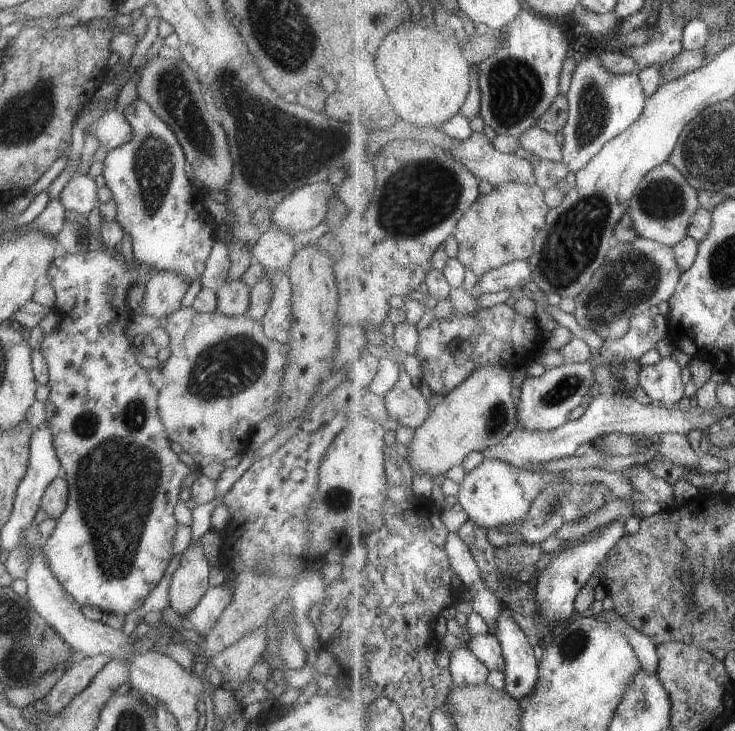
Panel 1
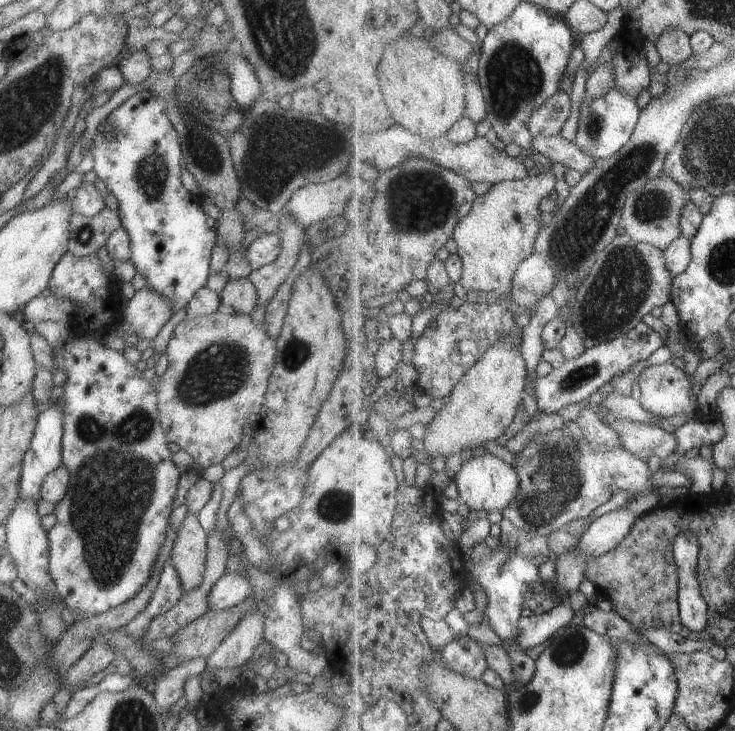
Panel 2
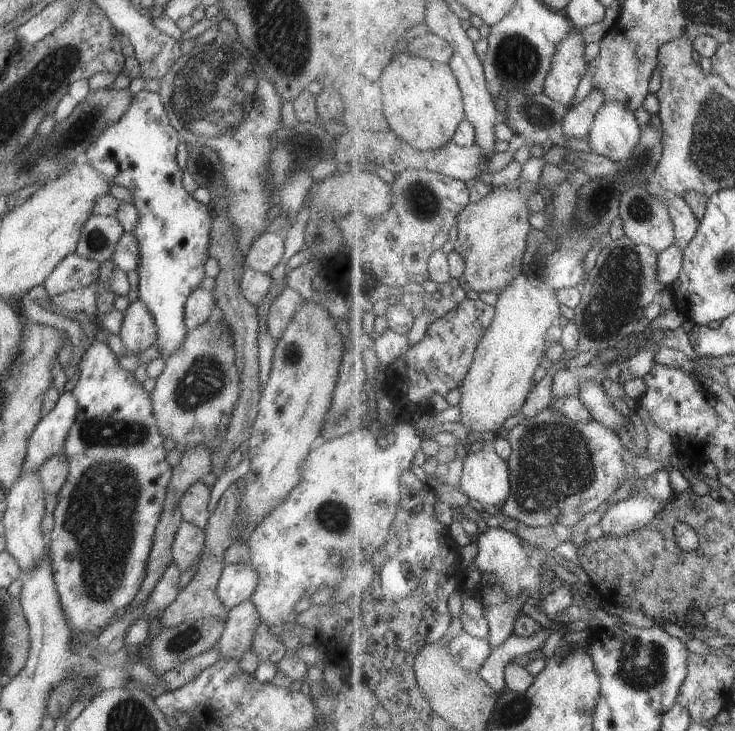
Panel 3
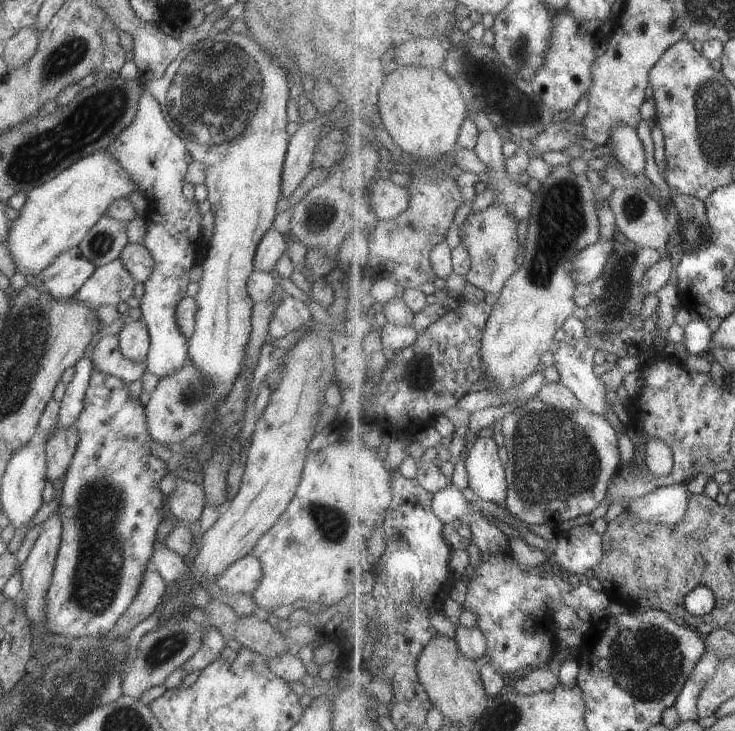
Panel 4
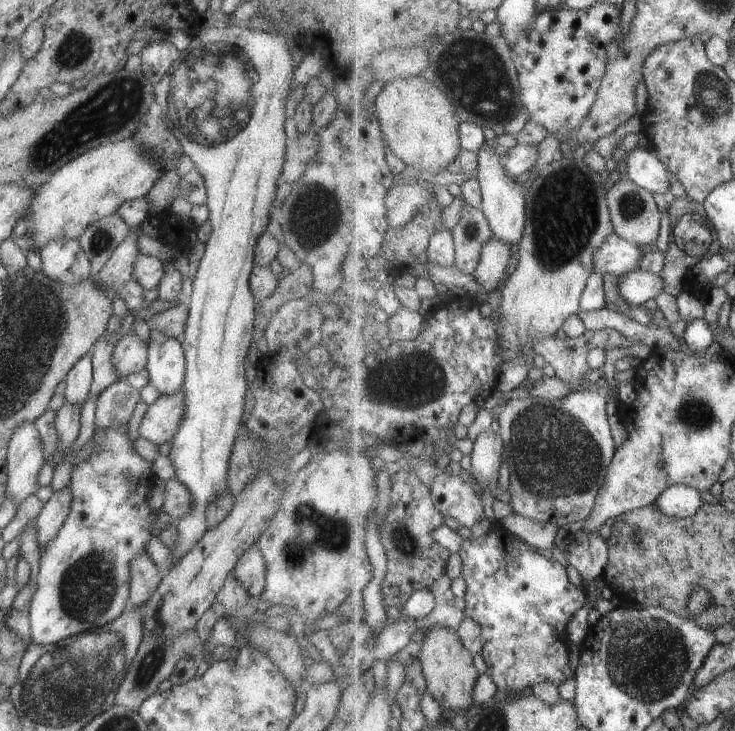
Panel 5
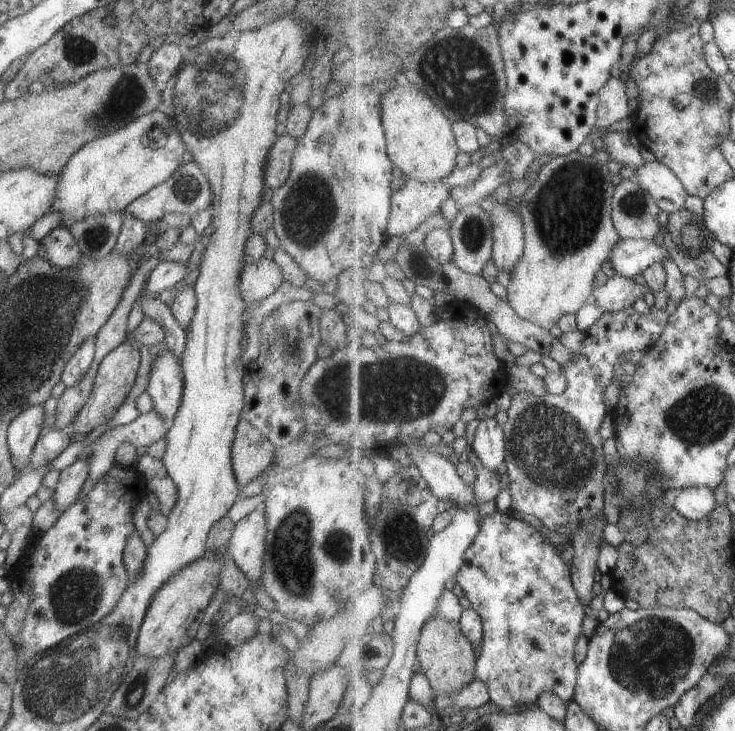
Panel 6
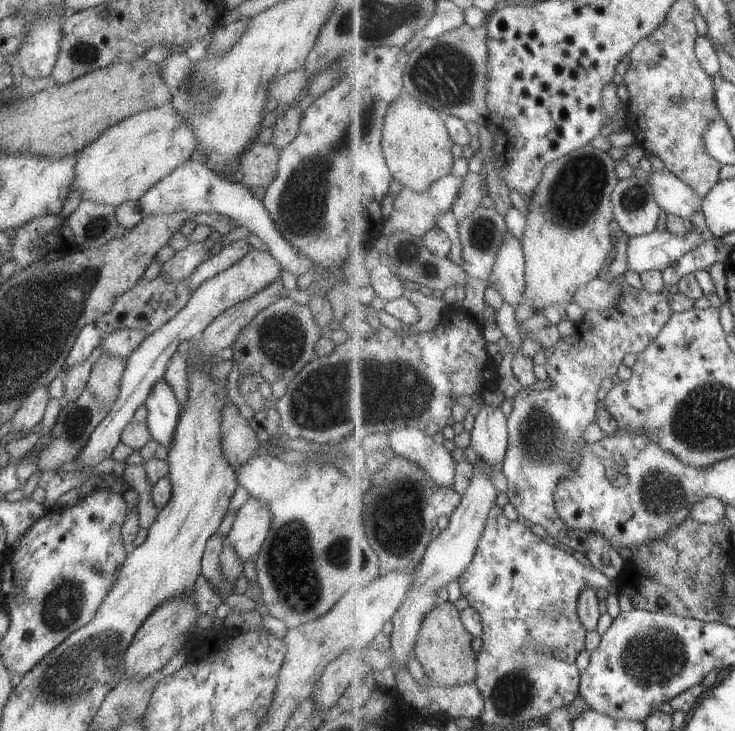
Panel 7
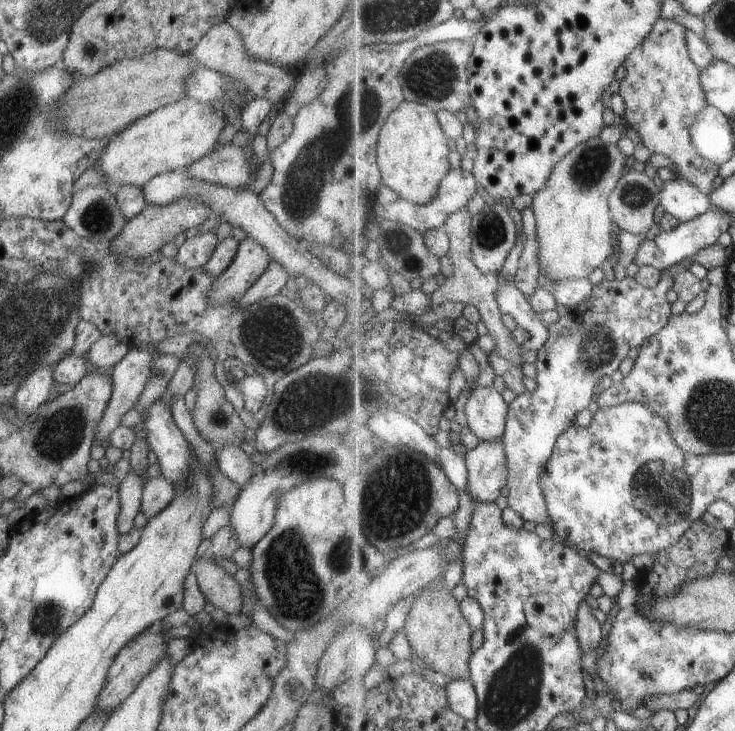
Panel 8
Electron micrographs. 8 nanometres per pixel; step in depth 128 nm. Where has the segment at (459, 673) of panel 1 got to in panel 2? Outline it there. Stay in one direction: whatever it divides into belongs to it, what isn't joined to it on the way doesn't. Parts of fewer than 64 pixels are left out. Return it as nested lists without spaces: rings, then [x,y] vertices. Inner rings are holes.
[[[469,636],[451,641],[443,650],[443,660],[463,676],[481,679],[490,667],[483,644]]]

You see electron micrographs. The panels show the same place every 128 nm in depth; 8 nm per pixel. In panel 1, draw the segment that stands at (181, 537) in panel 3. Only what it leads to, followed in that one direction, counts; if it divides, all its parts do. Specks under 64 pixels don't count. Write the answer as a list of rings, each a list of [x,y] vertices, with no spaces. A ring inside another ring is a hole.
[[[200,543],[185,544],[178,568],[170,578],[168,606],[184,617],[208,589],[207,573],[210,568],[211,564],[203,556]]]

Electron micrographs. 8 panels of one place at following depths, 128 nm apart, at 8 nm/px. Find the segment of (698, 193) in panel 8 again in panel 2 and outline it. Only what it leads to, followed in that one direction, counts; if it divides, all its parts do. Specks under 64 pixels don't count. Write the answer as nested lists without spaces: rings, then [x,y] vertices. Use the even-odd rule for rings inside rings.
[[[615,88],[600,98],[593,98],[591,102],[585,100],[579,108],[578,127],[572,140],[587,158],[593,161],[607,158],[630,140],[642,113],[638,97],[629,91]]]

